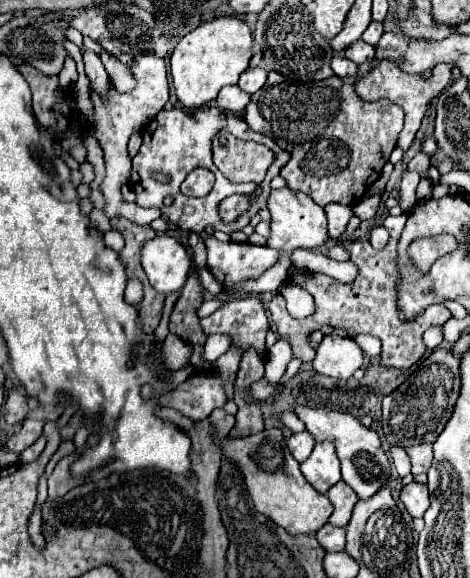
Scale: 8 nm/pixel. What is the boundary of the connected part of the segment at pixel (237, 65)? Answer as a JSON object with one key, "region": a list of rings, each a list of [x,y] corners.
{"region":[[[219,17],[215,21],[203,23],[191,33],[187,33],[175,47],[171,55],[171,77],[177,99],[187,109],[203,107],[213,101],[221,87],[235,85],[239,75],[249,67],[251,59],[251,29],[245,21],[237,17]]]}

